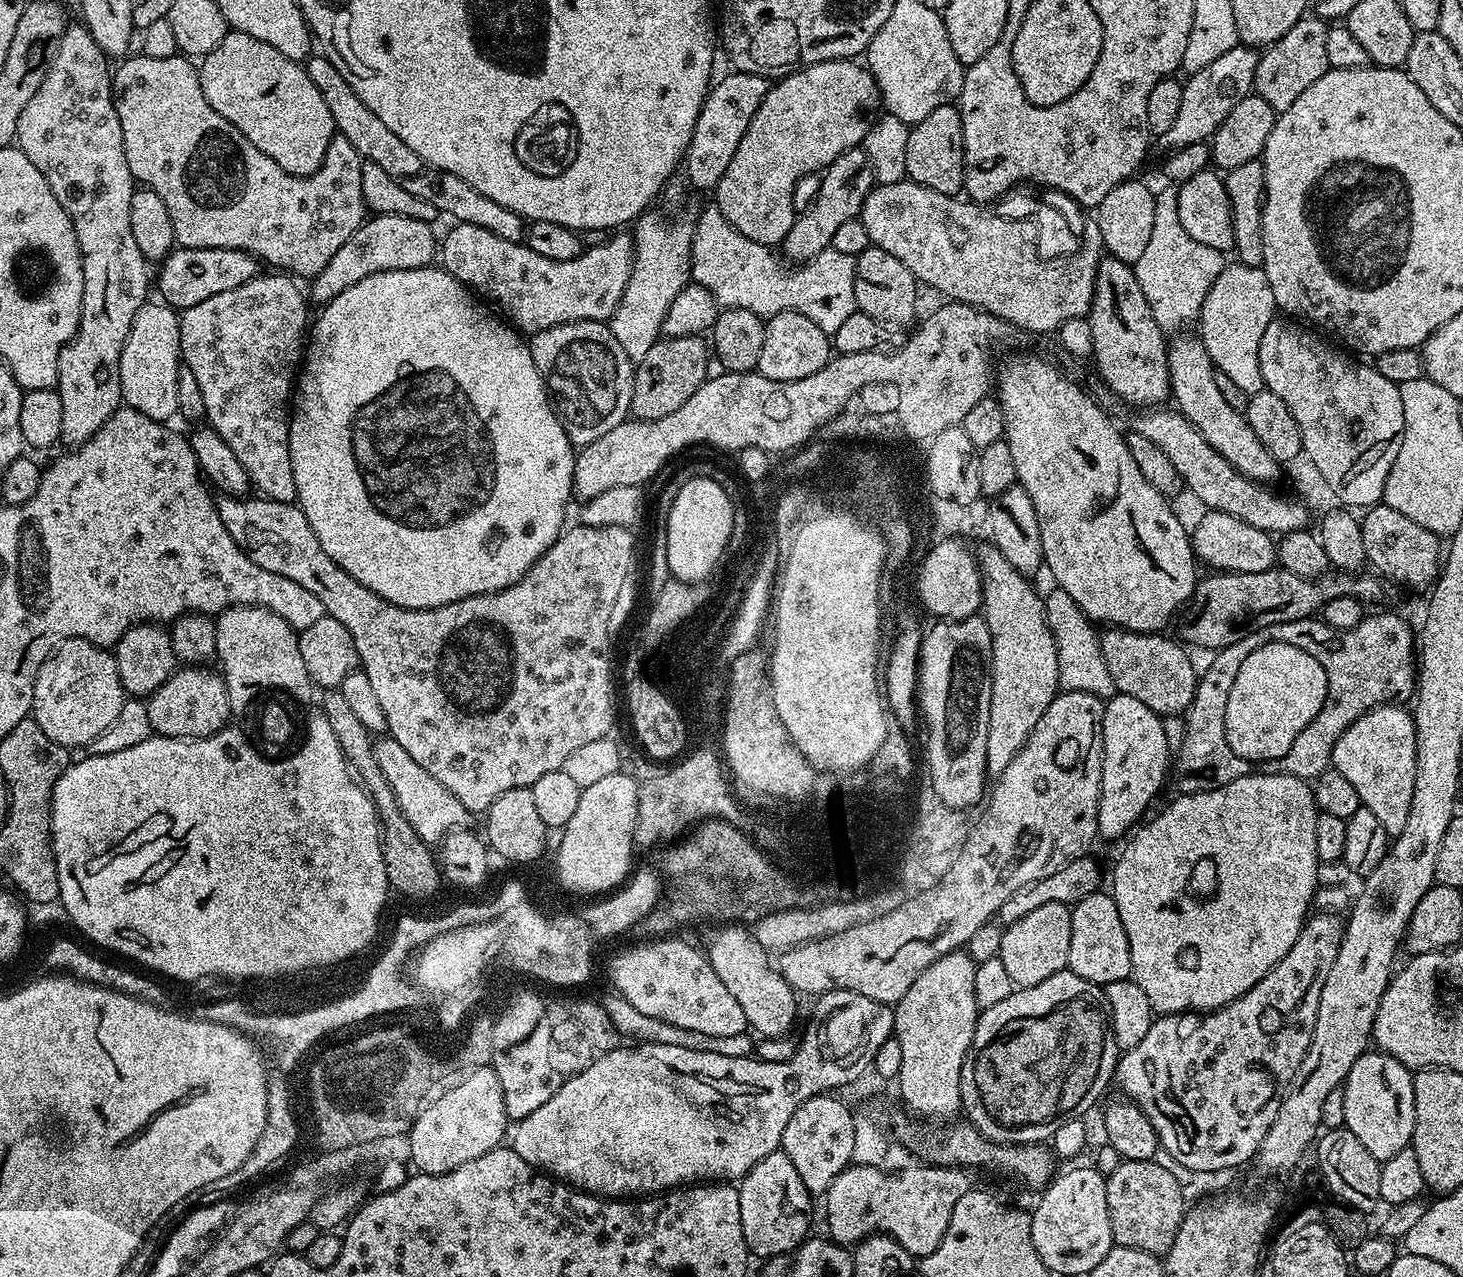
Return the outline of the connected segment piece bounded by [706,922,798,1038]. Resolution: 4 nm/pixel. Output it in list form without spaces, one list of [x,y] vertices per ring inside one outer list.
[[[725,923],[723,926],[716,926],[712,933],[708,936],[708,948],[706,947],[706,955],[710,966],[714,966],[714,974],[718,974],[718,978],[722,978],[722,986],[726,986],[726,990],[730,990],[730,994],[734,994],[738,1006],[742,1006],[742,1014],[746,1014],[746,1022],[751,1031],[757,1032],[757,1037],[767,1038],[770,1036],[782,1036],[789,1031],[788,1027],[796,1020],[796,1000],[797,993],[786,982],[786,978],[781,974],[779,967],[774,966],[770,961],[769,953],[764,951],[763,943],[759,939],[756,940],[747,932],[747,927],[741,926],[739,923]]]

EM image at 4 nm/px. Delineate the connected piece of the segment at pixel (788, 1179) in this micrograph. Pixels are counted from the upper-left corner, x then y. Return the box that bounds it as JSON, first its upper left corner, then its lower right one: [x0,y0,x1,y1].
[738,1150,814,1258]

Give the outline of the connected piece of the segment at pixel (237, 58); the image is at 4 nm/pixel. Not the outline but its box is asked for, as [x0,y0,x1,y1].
[198,30,337,176]

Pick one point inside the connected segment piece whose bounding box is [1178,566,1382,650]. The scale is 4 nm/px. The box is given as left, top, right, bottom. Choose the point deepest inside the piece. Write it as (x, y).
(1225, 606)

